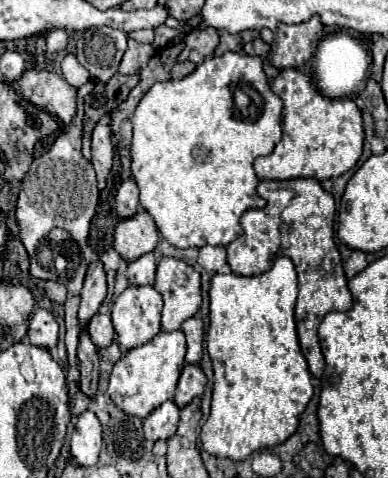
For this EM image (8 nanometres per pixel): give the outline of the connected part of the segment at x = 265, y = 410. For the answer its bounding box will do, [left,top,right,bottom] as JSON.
[200,257,314,461]

